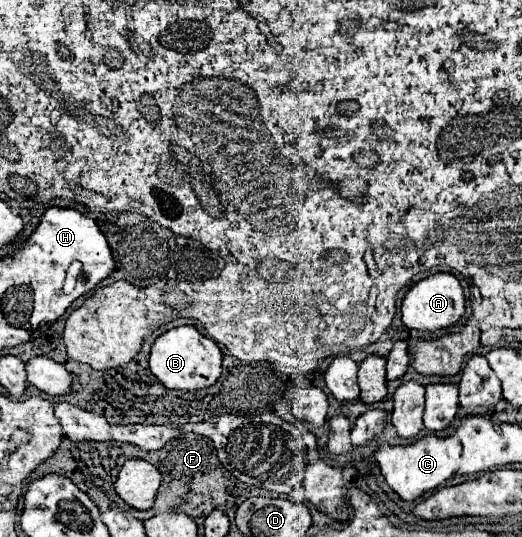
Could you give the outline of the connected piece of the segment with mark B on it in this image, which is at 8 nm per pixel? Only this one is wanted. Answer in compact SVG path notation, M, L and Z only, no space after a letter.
M178 326L160 334L150 348L152 374L172 390L198 390L212 386L222 372L222 352L210 338L202 336L196 326Z

